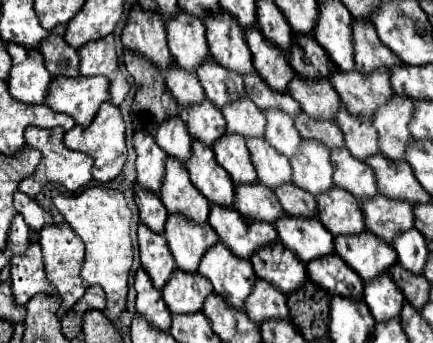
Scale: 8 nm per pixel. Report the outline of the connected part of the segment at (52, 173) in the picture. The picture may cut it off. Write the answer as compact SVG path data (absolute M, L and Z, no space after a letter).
M28 126L28 130L24 130L24 138L26 138L28 146L40 150L42 160L40 160L38 168L34 170L34 174L28 176L28 180L24 178L24 182L20 182L20 186L18 186L20 192L24 192L28 196L36 196L42 190L42 186L46 186L48 182L62 184L68 192L76 192L92 180L92 158L88 154L68 150L62 142L64 130L60 130L60 128L46 130L46 128L38 128L38 126Z

